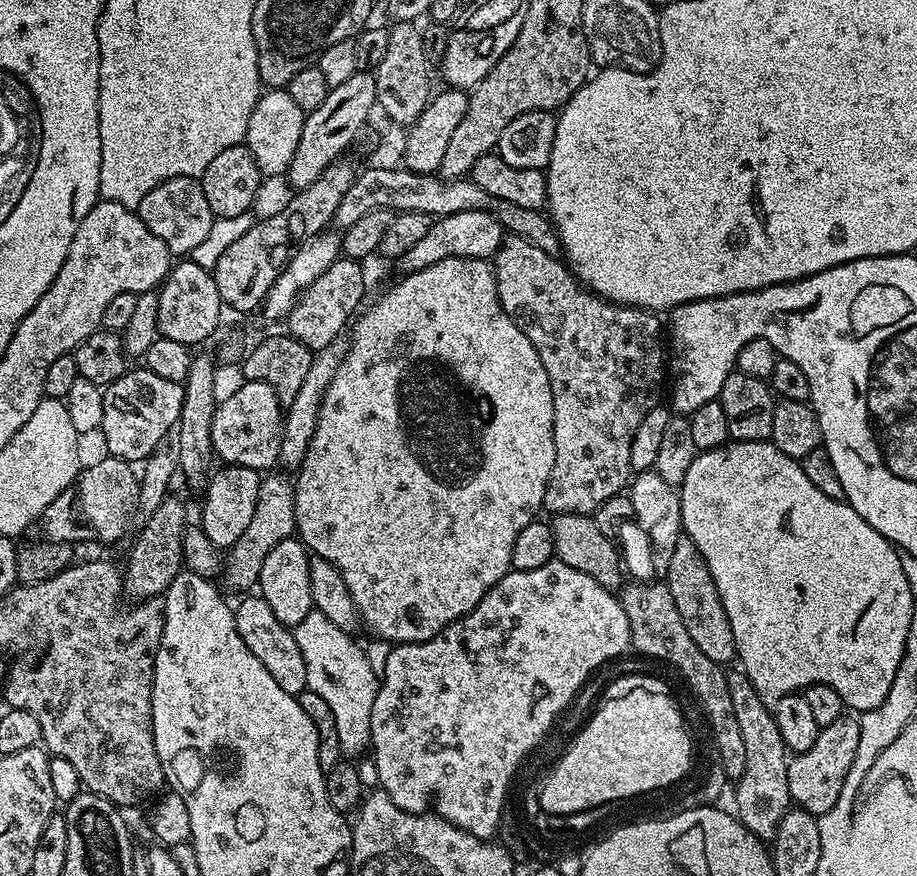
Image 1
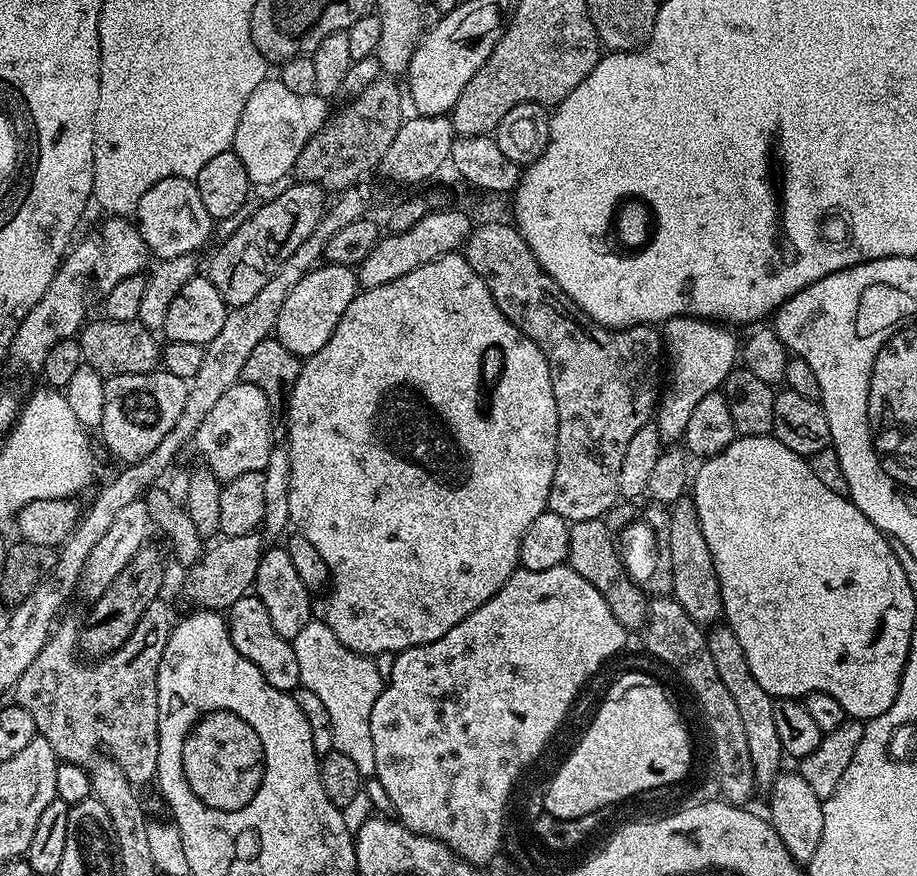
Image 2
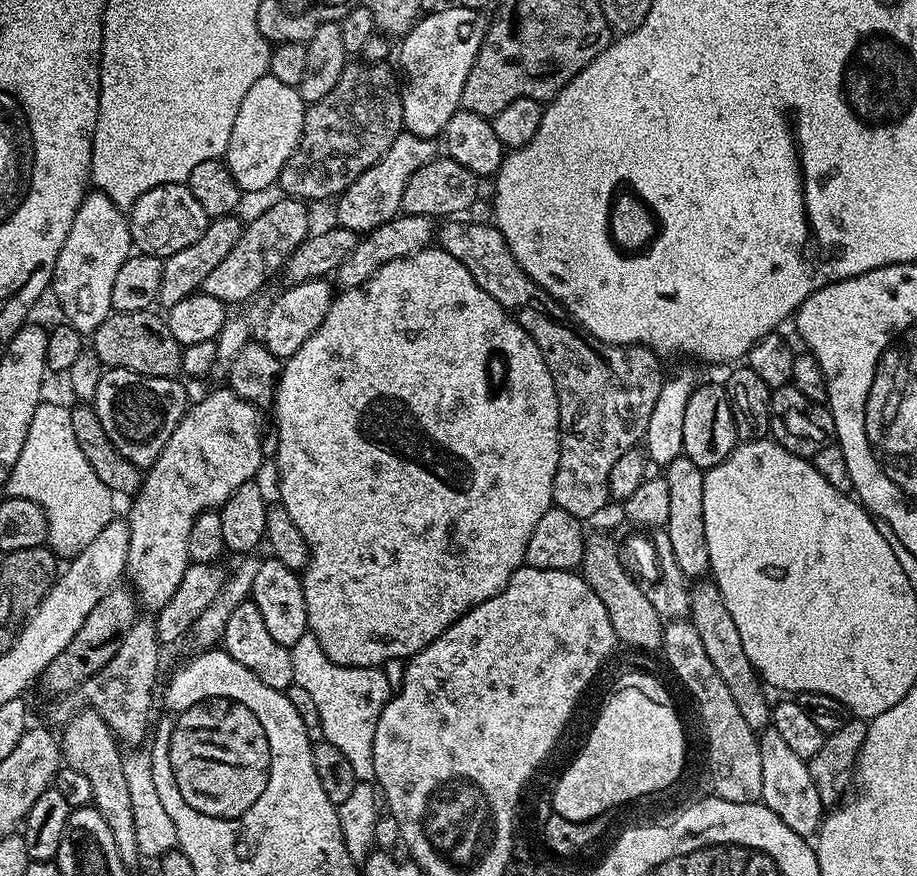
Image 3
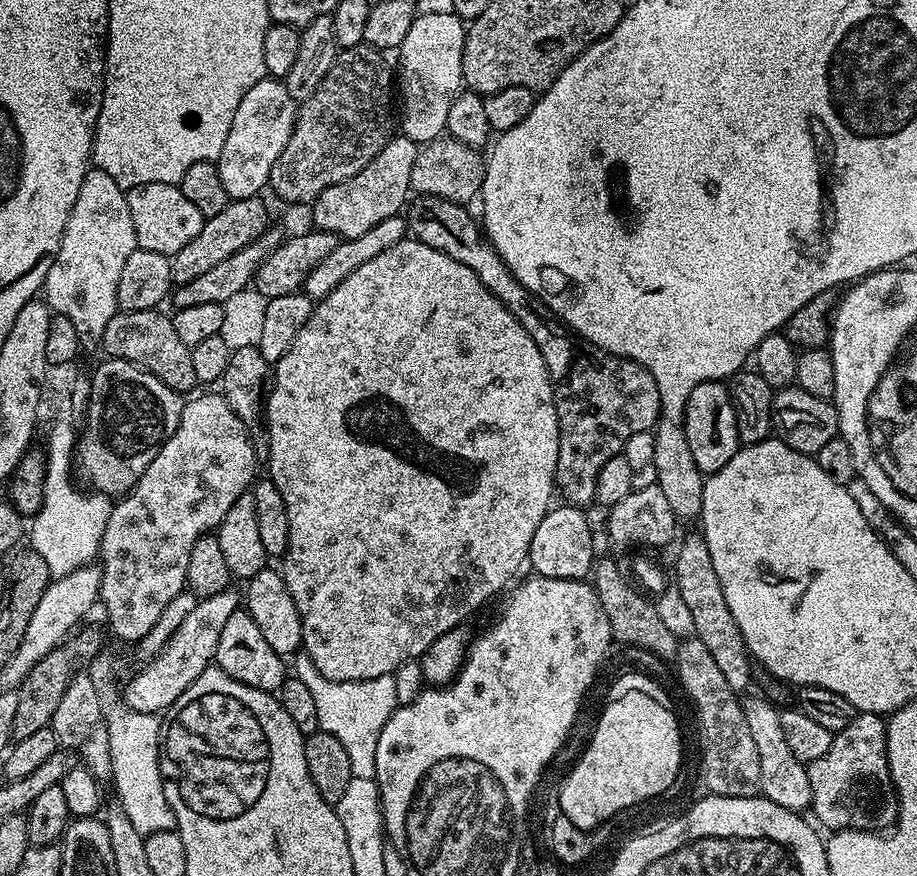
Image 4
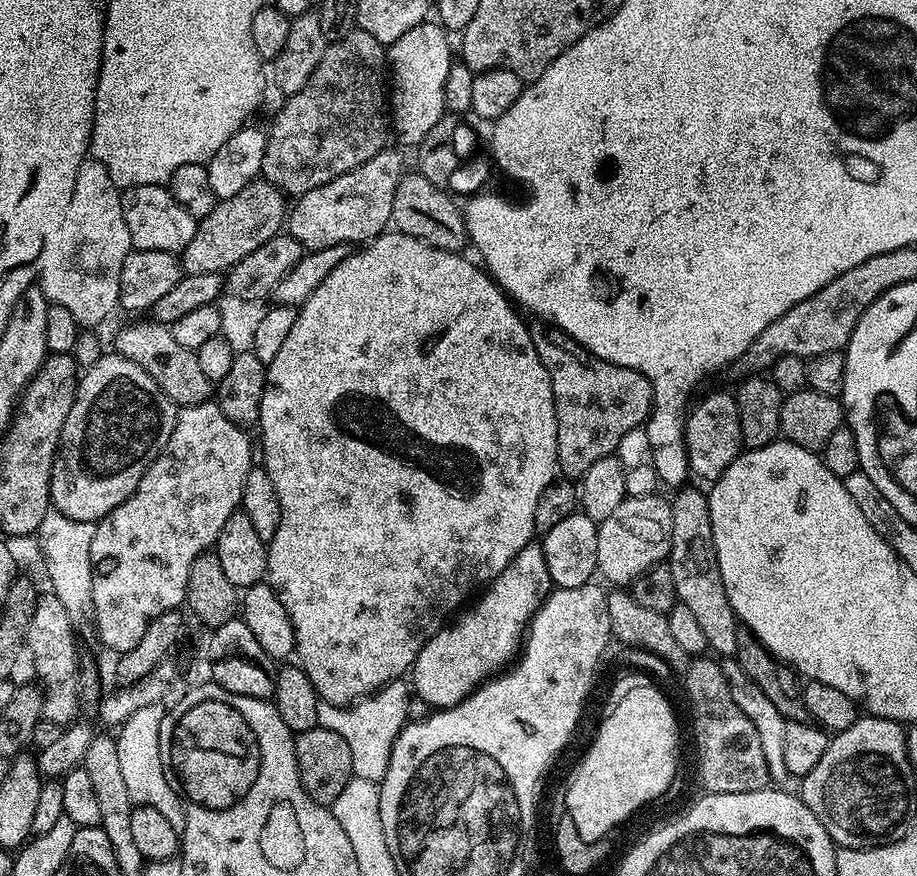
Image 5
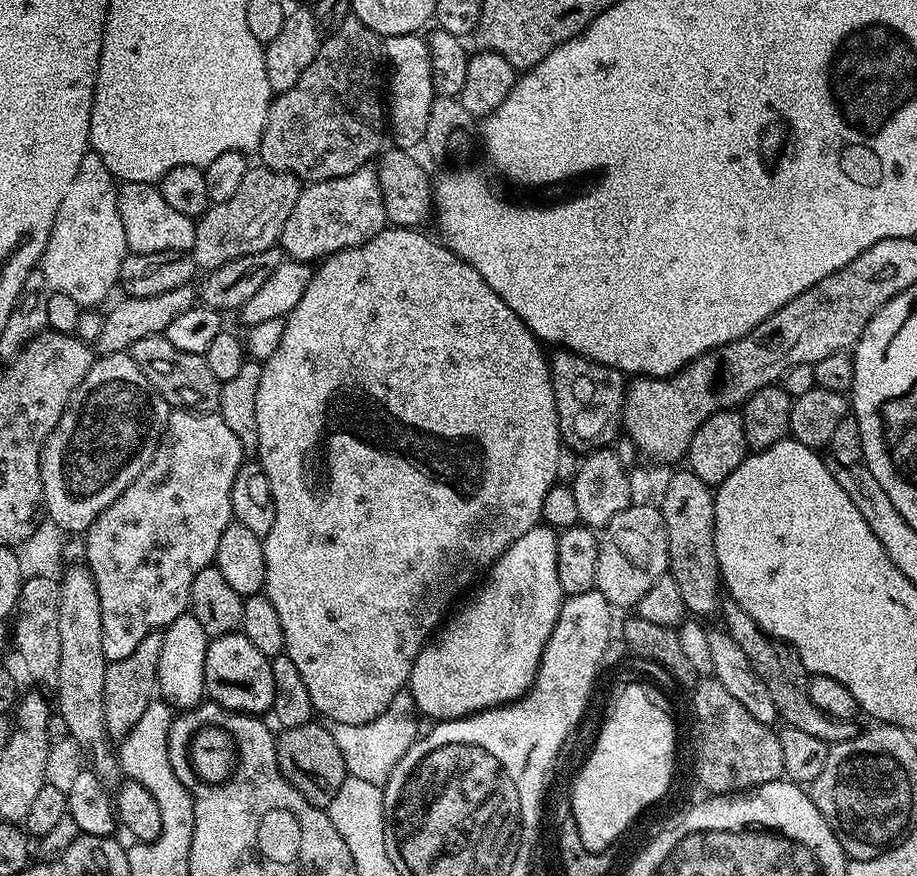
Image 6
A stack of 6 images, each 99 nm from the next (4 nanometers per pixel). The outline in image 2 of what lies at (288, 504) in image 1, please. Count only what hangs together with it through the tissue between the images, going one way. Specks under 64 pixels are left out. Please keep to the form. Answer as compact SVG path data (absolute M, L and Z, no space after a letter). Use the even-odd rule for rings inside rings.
M259 531L217 539L216 545L209 547L195 565L187 569L184 592L193 600L195 607L209 612L223 613L238 598L249 595L258 574L258 562L266 547Z

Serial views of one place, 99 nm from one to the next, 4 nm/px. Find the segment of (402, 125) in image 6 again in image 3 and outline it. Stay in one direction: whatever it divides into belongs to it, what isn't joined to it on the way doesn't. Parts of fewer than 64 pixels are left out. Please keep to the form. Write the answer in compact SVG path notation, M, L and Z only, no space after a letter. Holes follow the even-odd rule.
M444 6L439 11L421 15L412 29L399 41L400 48L398 44L398 56L400 52L401 68L399 68L399 71L402 73L402 91L400 97L402 98L402 110L404 111L404 127L407 131L414 133L415 136L439 137L443 133L446 122L450 122L450 118L460 108L460 95L462 94L462 86L466 86L466 74L470 74L470 66L474 66L474 62L478 58L478 50L484 41L484 33L488 31L489 21L486 19L486 16L484 20L484 16L485 13L483 11L475 8L461 8L459 6L449 8L449 6Z

